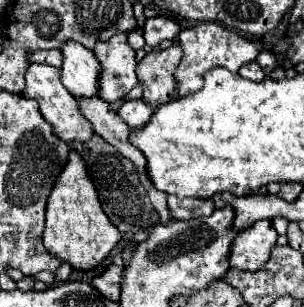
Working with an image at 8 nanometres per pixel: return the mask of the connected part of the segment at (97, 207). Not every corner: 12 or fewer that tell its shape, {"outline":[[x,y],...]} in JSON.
{"outline":[[70,149],[48,197],[44,247],[88,271],[120,231]]}

